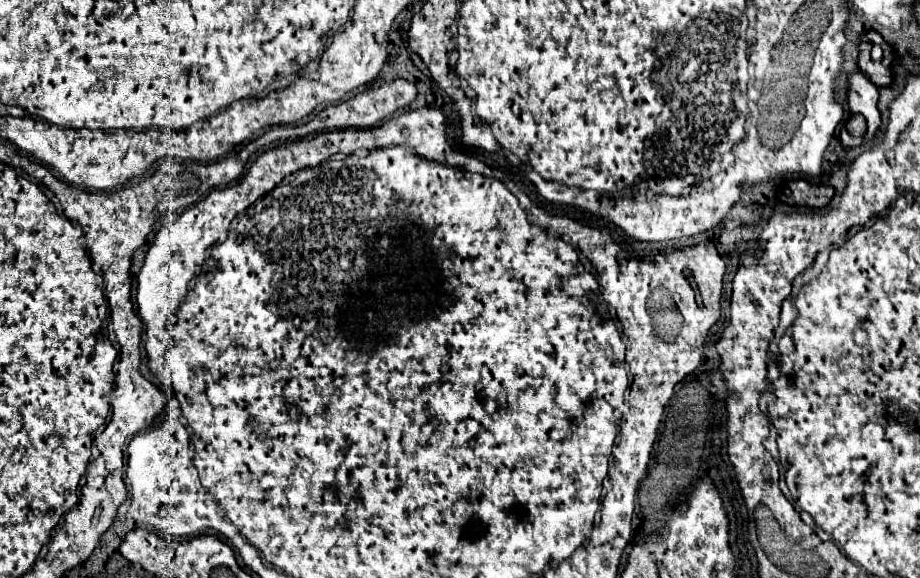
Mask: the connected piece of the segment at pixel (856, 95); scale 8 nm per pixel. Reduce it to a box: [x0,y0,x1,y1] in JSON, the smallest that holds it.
[848,73,880,139]

